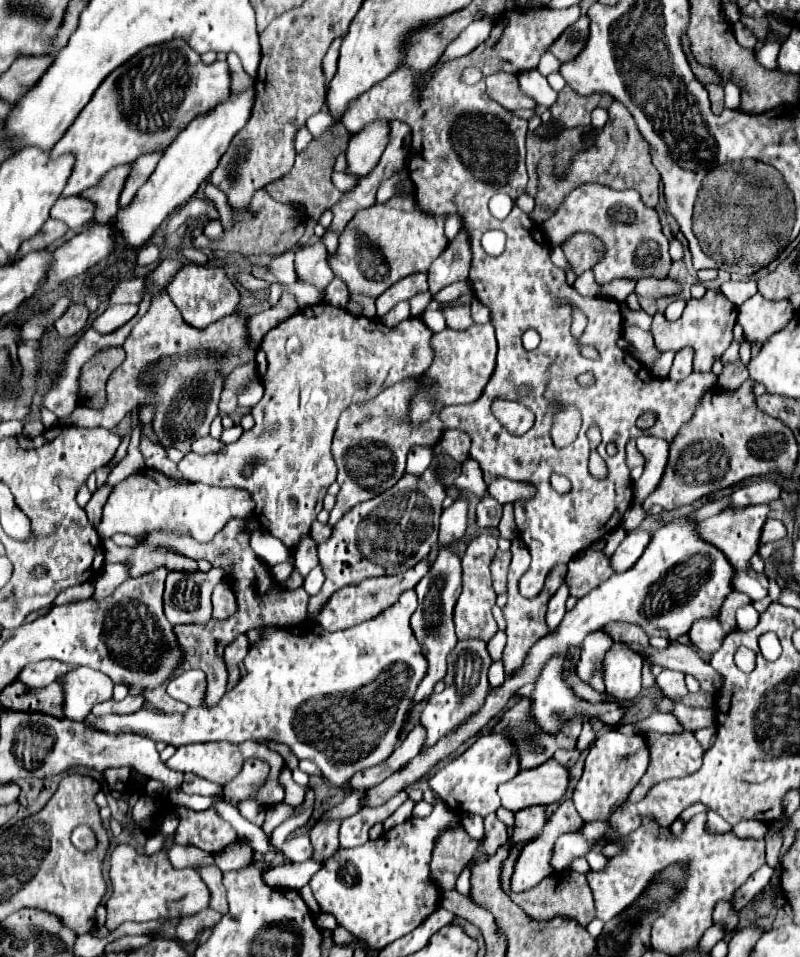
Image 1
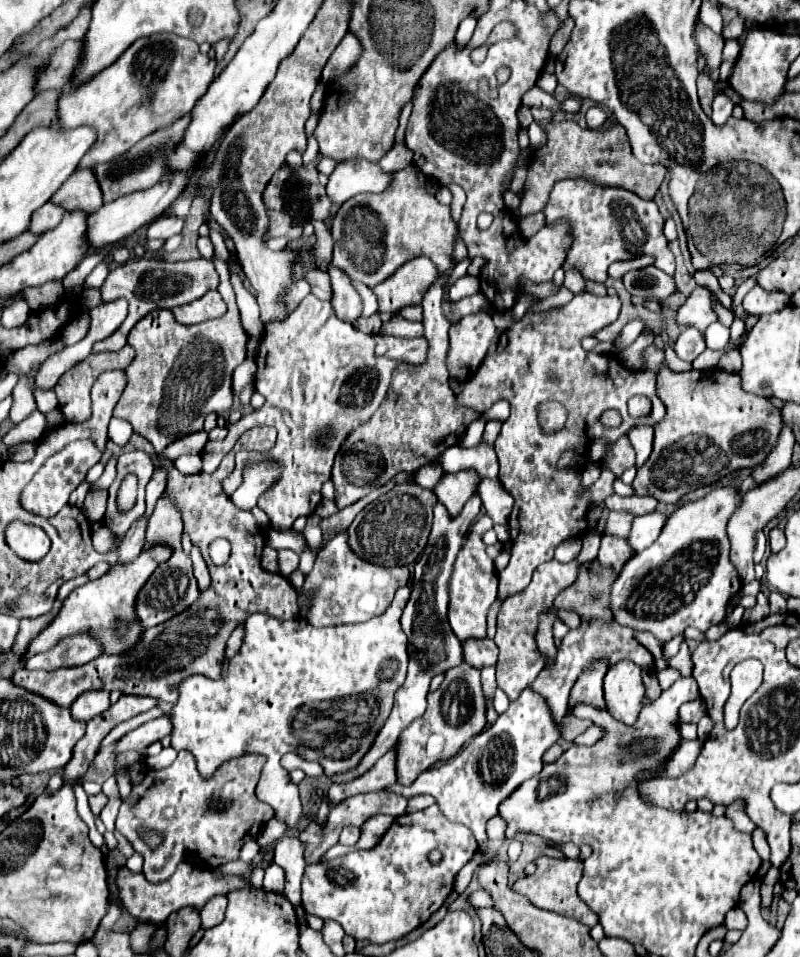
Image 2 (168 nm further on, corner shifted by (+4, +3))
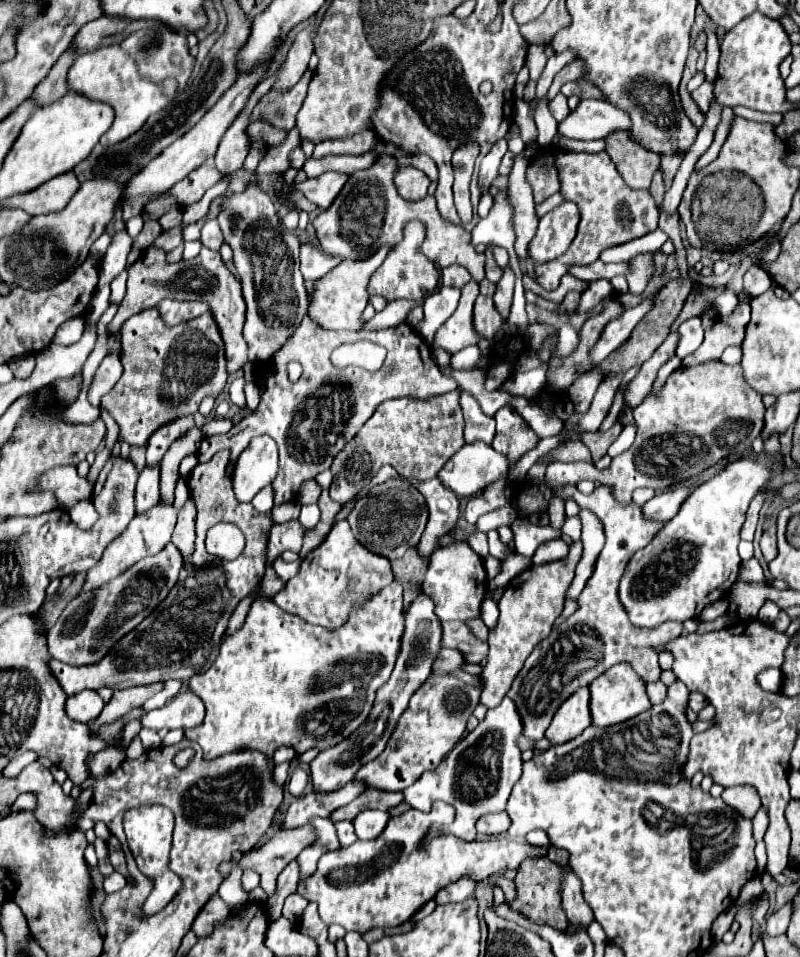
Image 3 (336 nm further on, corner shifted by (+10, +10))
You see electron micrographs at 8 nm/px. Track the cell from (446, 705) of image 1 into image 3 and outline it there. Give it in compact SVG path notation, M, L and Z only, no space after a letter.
M454 675L428 677L428 681L412 695L410 707L396 725L386 749L362 765L356 779L368 781L368 787L384 791L402 791L412 785L424 771L436 769L436 765L448 755L448 751L466 733L466 723L480 701L480 691L468 687Z

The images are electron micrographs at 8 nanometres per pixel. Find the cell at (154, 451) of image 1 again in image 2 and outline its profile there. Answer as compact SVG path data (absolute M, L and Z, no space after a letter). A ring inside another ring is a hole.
M252 428L240 436L232 452L220 462L216 472L212 474L180 474L166 458L160 454L152 456L154 466L168 468L168 486L166 494L176 500L178 510L182 512L184 530L190 534L192 544L200 546L210 570L210 588L200 592L200 598L180 612L178 616L148 628L138 638L134 650L124 652L122 656L102 654L90 664L78 668L58 668L54 672L30 672L20 668L14 672L12 680L24 686L30 692L36 692L58 706L70 706L80 694L88 690L118 690L122 694L136 696L152 696L164 702L176 702L176 686L194 674L202 674L206 678L220 678L224 666L224 648L232 630L242 624L250 614L264 612L270 616L278 616L280 620L298 618L298 596L296 590L290 588L290 582L284 576L270 574L260 568L262 548L266 546L266 536L262 534L256 518L250 512L234 508L232 500L222 490L222 480L234 470L234 454L240 450L270 450L276 442L274 428ZM216 538L226 538L232 544L230 560L224 566L214 566L208 556L208 546Z

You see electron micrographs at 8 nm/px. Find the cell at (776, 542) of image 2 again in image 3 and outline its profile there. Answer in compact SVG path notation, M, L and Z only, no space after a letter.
M768 527L760 539L760 549L762 549L762 555L766 561L772 561L776 557L776 527Z

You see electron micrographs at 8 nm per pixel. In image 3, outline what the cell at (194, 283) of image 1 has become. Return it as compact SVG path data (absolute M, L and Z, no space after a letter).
M162 301L158 305L166 325L178 325L180 321L190 321L192 317L202 315L204 311L208 311L208 303L204 301Z

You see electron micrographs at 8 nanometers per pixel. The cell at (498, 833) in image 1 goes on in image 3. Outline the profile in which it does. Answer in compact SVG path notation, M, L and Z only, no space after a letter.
M435 801L428 815L410 809L392 817L374 841L358 841L352 847L324 853L316 871L310 877L304 877L304 881L300 879L296 893L318 903L318 913L326 925L340 925L346 931L366 933L374 927L398 927L412 919L442 887L462 875L480 881L500 869L518 869L520 861L526 857L548 853L546 847L530 847L522 842L523 837L508 835L510 817L505 811L480 817L476 823L477 836L472 842L454 835L442 835L428 845L422 843L430 825L450 824L454 818L454 807L442 801Z

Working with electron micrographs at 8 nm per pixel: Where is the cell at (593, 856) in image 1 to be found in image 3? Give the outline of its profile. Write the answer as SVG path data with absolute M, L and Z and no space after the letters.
M532 831L532 833L526 835L526 839L528 839L530 845L536 845L536 847L550 847L550 845L552 845L552 843L548 841L550 837L548 837L544 831Z

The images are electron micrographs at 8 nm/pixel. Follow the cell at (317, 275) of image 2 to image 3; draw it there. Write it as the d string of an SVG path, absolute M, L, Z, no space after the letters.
M384 245L384 249L378 249L376 255L368 257L368 261L342 261L338 267L334 267L328 275L314 281L310 291L310 307L308 315L318 321L324 329L348 329L348 331L360 331L364 329L362 313L368 303L368 281L370 275L380 267L386 253L392 249L392 245Z

